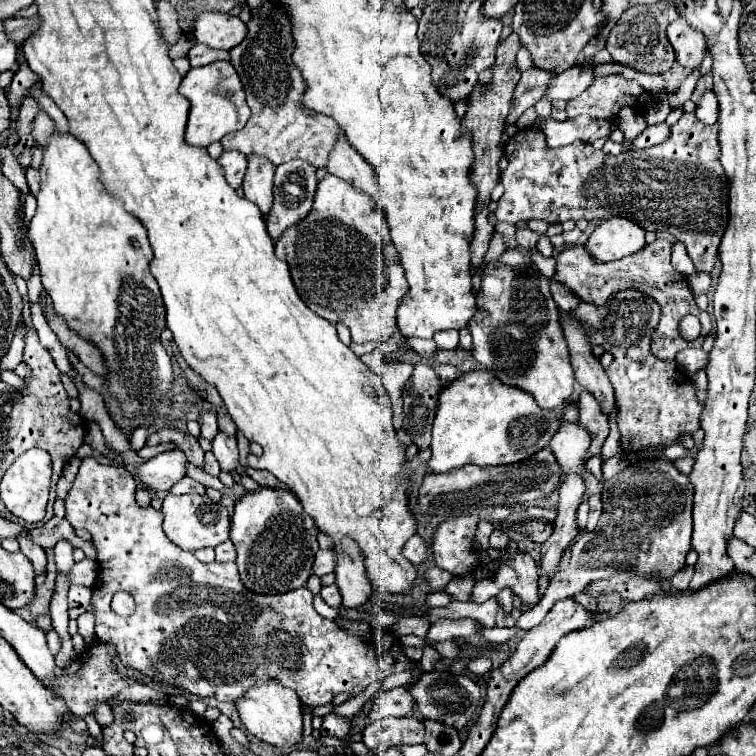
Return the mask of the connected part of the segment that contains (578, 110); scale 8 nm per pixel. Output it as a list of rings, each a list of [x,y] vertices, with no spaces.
[[[619,74],[603,76],[595,78],[585,94],[569,100],[565,112],[569,118],[585,114],[599,120],[615,120],[623,106],[633,106],[633,100],[639,104],[639,98],[643,104],[647,102],[647,94],[633,80],[625,80]]]

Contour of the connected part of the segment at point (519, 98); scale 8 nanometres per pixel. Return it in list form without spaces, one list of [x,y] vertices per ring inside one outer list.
[[[533,66],[531,70],[521,74],[521,80],[519,80],[515,94],[513,94],[513,106],[509,108],[509,116],[507,116],[509,124],[515,124],[517,118],[527,108],[535,106],[545,96],[545,90],[549,88],[551,78],[553,78],[553,74],[549,74],[537,66]]]

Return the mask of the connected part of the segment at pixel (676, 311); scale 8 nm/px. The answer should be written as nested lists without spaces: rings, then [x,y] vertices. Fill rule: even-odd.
[[[657,238],[653,244],[645,246],[645,250],[639,250],[637,254],[631,254],[629,258],[621,258],[615,262],[595,262],[585,252],[583,246],[565,248],[557,256],[555,262],[557,262],[557,266],[555,266],[553,280],[565,284],[583,302],[605,304],[617,290],[627,290],[627,288],[635,288],[635,290],[641,290],[641,292],[653,296],[663,310],[659,326],[653,332],[653,342],[657,342],[655,356],[661,360],[673,360],[677,352],[691,348],[691,346],[699,348],[703,344],[705,336],[711,332],[711,316],[707,312],[701,312],[697,308],[697,304],[693,302],[695,298],[693,298],[693,292],[687,284],[687,278],[673,270],[673,266],[671,266],[671,242],[667,242],[663,238]],[[687,314],[695,314],[703,326],[701,336],[695,342],[685,342],[679,334],[679,322]]]

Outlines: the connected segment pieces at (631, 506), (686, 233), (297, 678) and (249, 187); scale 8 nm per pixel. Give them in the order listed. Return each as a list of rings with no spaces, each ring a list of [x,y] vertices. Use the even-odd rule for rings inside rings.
[[[661,456],[653,460],[653,466],[655,470],[629,472],[627,484],[621,486],[613,484],[613,478],[603,482],[603,514],[599,518],[597,530],[591,534],[585,532],[575,540],[569,566],[553,576],[543,600],[529,612],[521,614],[517,628],[531,630],[545,618],[557,600],[565,600],[579,592],[579,570],[583,568],[601,568],[613,564],[631,568],[641,576],[671,580],[673,574],[685,566],[685,556],[691,550],[693,494],[685,492],[687,478],[675,468],[673,460]]]
[[[683,114],[663,144],[607,156],[589,142],[549,148],[539,128],[523,128],[505,146],[509,166],[501,174],[505,192],[497,202],[495,216],[509,224],[533,218],[561,224],[579,218],[591,222],[623,216],[649,232],[673,234],[685,244],[695,270],[711,274],[729,220],[729,182],[719,162],[717,134],[717,124],[707,126],[695,114]]]
[[[93,456],[89,458],[83,458],[81,460],[81,466],[79,466],[79,472],[71,484],[71,490],[65,498],[65,518],[71,522],[73,528],[85,528],[89,530],[89,534],[93,536],[91,542],[95,544],[97,548],[97,586],[93,586],[93,596],[91,596],[91,602],[87,606],[87,610],[95,612],[95,634],[101,642],[107,642],[111,646],[115,646],[117,650],[117,658],[121,660],[123,666],[127,668],[133,668],[137,670],[139,674],[143,674],[149,682],[157,682],[157,684],[165,684],[165,686],[177,686],[177,688],[183,688],[187,692],[191,692],[193,696],[199,696],[199,698],[215,698],[219,702],[237,702],[237,698],[241,698],[241,694],[245,694],[245,690],[249,690],[249,676],[253,674],[253,682],[265,682],[265,680],[275,680],[275,682],[283,682],[285,688],[293,688],[297,692],[297,696],[301,698],[303,704],[307,706],[325,706],[325,704],[331,704],[333,696],[339,694],[339,692],[353,692],[353,696],[361,694],[369,684],[373,682],[381,683],[386,677],[391,674],[403,672],[403,670],[411,670],[413,672],[413,680],[417,676],[421,676],[421,668],[417,668],[417,662],[415,660],[409,660],[403,651],[398,638],[394,636],[395,641],[389,651],[379,652],[373,644],[365,642],[363,638],[355,638],[355,636],[349,636],[347,632],[343,632],[333,620],[327,620],[323,618],[321,614],[317,614],[317,610],[313,608],[313,594],[303,586],[303,588],[297,588],[297,590],[291,590],[287,594],[275,594],[275,596],[261,596],[261,594],[251,594],[239,580],[239,572],[237,572],[237,564],[235,562],[227,562],[227,564],[219,564],[219,562],[211,562],[211,564],[203,564],[195,558],[193,552],[187,552],[187,550],[181,550],[179,546],[175,546],[163,532],[163,514],[161,510],[155,510],[153,506],[145,506],[141,508],[137,502],[135,502],[135,478],[131,476],[129,470],[125,470],[123,466],[113,466],[113,464],[101,464],[97,462]],[[115,592],[129,592],[133,598],[135,598],[135,612],[129,616],[129,618],[123,618],[123,616],[117,616],[111,606],[109,606],[109,600],[113,598]]]
[[[255,154],[247,156],[247,174],[243,178],[245,198],[257,204],[263,214],[271,210],[273,174],[275,174],[275,166],[267,158],[261,158]]]

